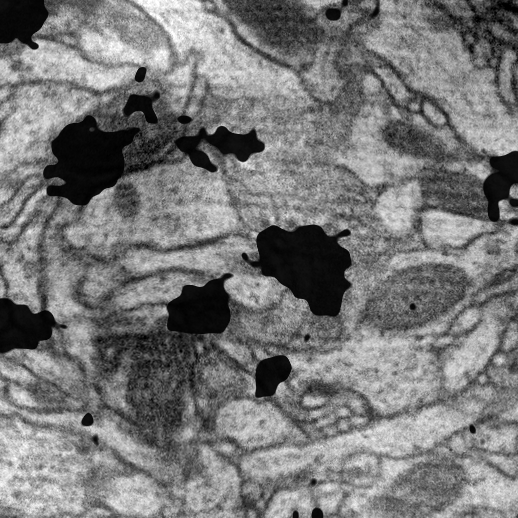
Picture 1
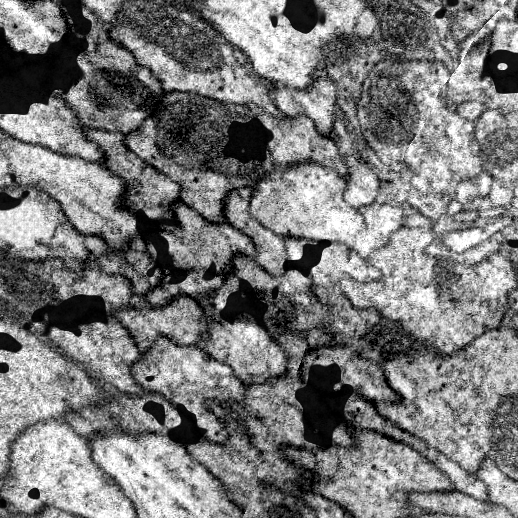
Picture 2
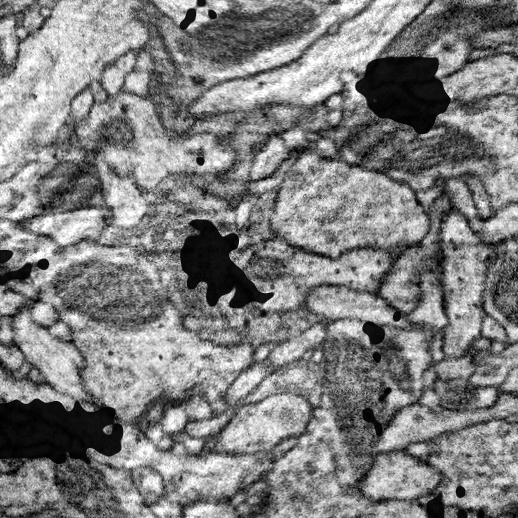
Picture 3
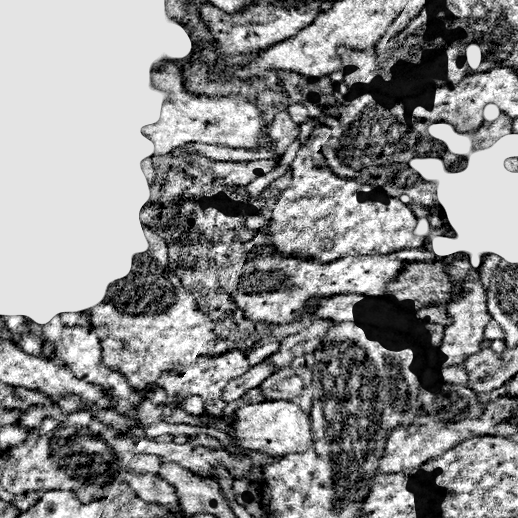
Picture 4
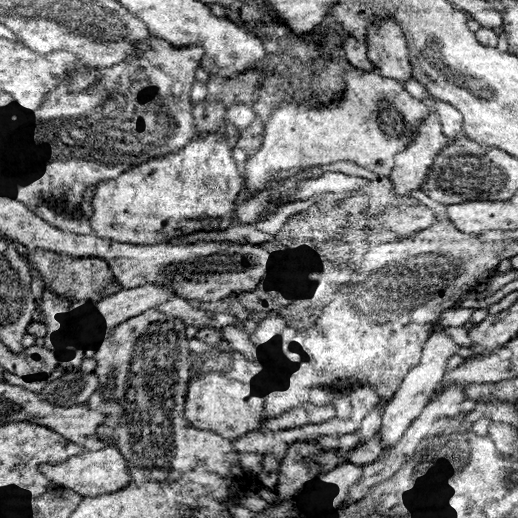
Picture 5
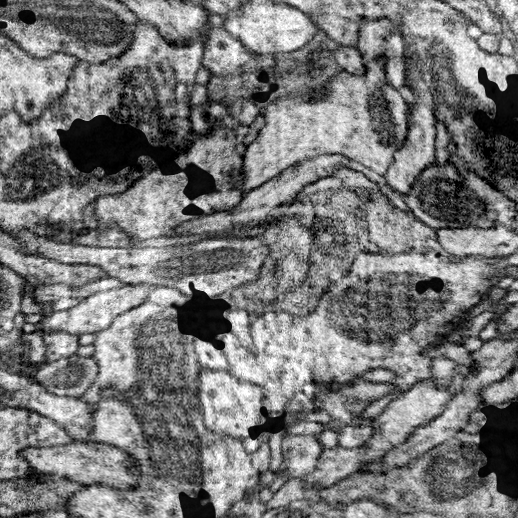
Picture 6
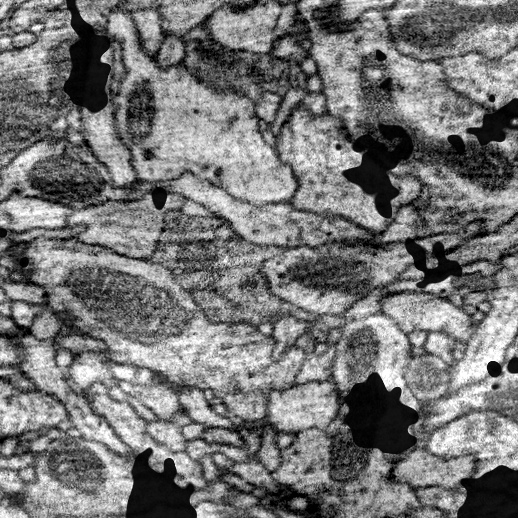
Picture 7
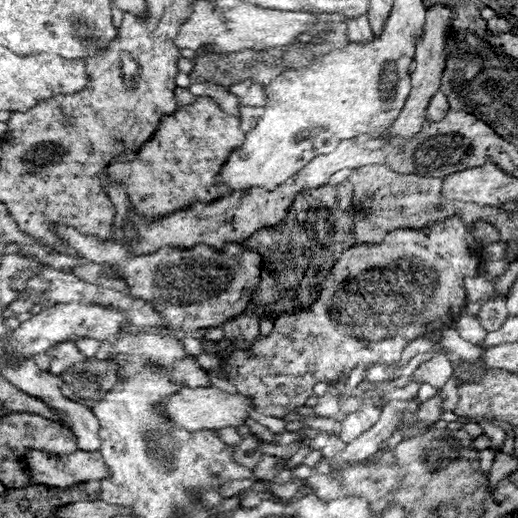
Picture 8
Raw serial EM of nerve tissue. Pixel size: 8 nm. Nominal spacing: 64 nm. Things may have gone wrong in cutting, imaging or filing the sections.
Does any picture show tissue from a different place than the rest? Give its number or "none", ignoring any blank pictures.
2

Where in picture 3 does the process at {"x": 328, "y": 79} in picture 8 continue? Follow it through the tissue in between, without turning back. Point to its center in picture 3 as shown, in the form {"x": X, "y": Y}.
{"x": 132, "y": 137}

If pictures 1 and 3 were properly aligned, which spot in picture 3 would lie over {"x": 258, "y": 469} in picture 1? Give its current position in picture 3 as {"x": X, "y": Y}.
{"x": 249, "y": 475}

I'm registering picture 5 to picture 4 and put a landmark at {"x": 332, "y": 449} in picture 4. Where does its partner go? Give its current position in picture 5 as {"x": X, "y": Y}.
{"x": 168, "y": 421}

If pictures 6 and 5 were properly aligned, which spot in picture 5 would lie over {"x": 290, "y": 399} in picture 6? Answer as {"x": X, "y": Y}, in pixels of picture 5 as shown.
{"x": 295, "y": 407}

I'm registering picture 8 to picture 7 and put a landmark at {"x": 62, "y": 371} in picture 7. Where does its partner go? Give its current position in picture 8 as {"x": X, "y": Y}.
{"x": 455, "y": 372}

